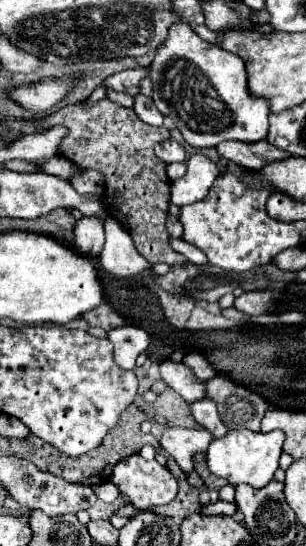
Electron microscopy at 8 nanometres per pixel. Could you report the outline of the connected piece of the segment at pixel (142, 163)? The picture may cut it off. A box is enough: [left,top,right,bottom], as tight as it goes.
[24,98,188,264]

